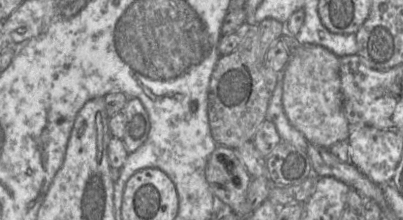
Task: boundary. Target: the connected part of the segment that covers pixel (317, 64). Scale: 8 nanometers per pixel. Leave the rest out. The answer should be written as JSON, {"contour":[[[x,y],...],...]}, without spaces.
{"contour":[[[304,44],[291,53],[284,68],[282,105],[290,124],[303,134],[308,143],[330,148],[337,142],[347,141],[351,126],[342,107],[339,58],[327,48],[317,44]]]}

